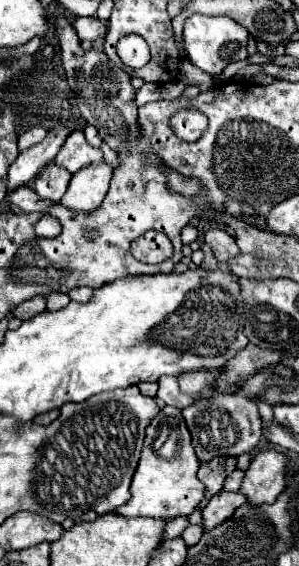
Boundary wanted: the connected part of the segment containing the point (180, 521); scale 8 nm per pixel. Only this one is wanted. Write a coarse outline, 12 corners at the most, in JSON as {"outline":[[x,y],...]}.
{"outline":[[187,516],[169,520],[165,538],[175,538],[187,528]]}

